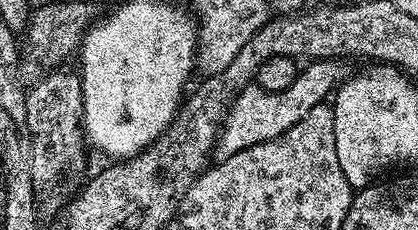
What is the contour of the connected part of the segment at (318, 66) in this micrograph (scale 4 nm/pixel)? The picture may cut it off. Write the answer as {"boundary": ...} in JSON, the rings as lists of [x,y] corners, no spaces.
{"boundary":[[[340,59],[314,60],[306,63],[298,71],[295,82],[287,86],[287,90],[272,92],[263,90],[255,82],[248,84],[245,89],[238,92],[233,100],[233,105],[229,108],[229,117],[221,126],[221,134],[217,138],[217,145],[213,147],[212,159],[220,162],[231,158],[231,154],[239,154],[239,150],[247,150],[256,144],[262,144],[268,140],[279,138],[295,122],[307,118],[315,106],[326,103],[336,93],[337,89],[345,83],[347,71]]]}

